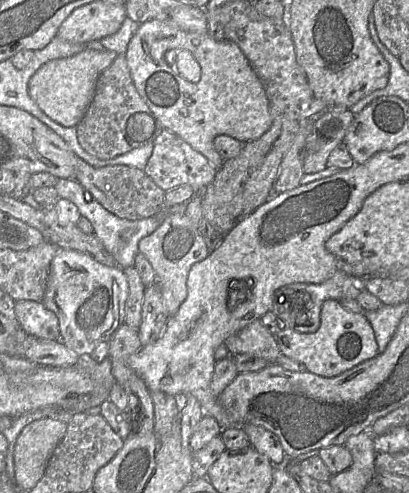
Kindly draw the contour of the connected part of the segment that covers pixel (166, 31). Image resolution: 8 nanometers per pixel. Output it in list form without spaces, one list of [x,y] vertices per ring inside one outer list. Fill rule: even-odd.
[[[151,19],[139,25],[128,44],[125,56],[139,95],[163,128],[186,141],[205,156],[217,170],[222,167],[224,159],[214,148],[213,140],[216,136],[228,135],[246,143],[260,138],[272,124],[270,101],[260,79],[237,44],[228,39],[217,41],[209,34],[188,32],[160,20]],[[172,49],[177,52],[187,49],[193,54],[201,68],[198,82],[190,82],[182,78],[172,65],[166,63],[165,53]]]

